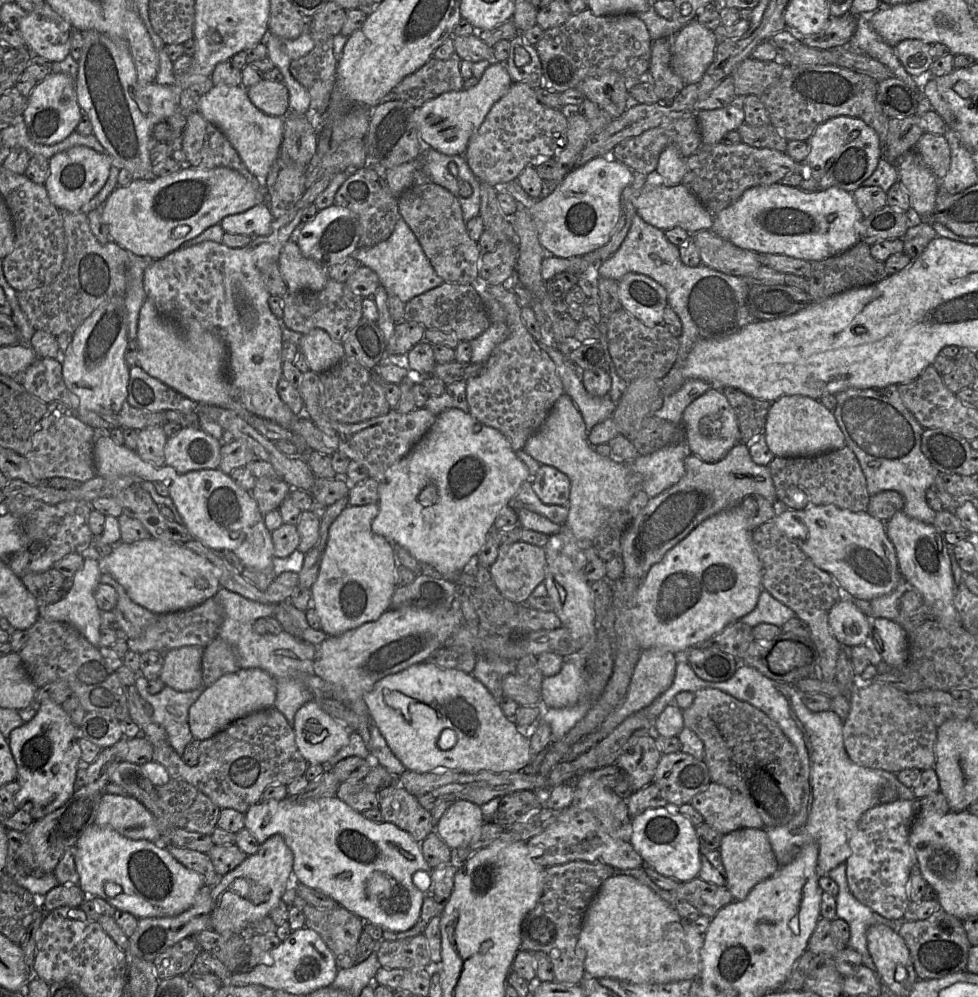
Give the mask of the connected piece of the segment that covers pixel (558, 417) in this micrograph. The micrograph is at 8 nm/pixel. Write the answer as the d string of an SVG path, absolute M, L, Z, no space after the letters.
M565 393L557 399L539 429L527 439L523 450L541 465L553 466L570 479L570 497L567 505L569 513L563 525L564 542L560 553L571 558L576 567L583 571L588 562L583 551L588 547L593 547L594 539L606 525L608 519L621 511L629 503L634 493L641 489L641 475L633 474L626 463L601 456L592 448L588 441L588 433L582 415L571 397Z

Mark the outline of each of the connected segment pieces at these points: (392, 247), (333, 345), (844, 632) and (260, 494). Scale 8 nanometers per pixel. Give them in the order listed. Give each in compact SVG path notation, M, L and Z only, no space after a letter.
M399 217L391 235L384 241L372 247L357 247L352 255L361 265L373 270L379 277L380 284L388 294L393 294L406 303L413 297L441 285L444 280L436 273L429 259L425 255L418 239L402 217Z
M318 328L303 334L298 348L304 354L310 370L318 374L330 370L345 357L342 343Z
M839 600L828 613L832 634L842 646L859 646L869 642L870 619L851 600Z
M260 477L256 479L251 491L259 510L264 516L272 510L279 510L286 497L290 496L292 488L281 478Z

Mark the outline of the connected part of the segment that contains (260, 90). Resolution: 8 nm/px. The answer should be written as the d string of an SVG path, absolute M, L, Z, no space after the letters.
M261 79L247 88L250 101L263 113L284 117L288 113L289 95L282 82Z

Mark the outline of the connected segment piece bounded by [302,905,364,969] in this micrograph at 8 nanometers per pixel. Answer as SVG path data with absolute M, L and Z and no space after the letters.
M306 905L302 910L305 927L315 931L335 957L338 969L356 965L357 946L364 920L344 907L317 909Z

